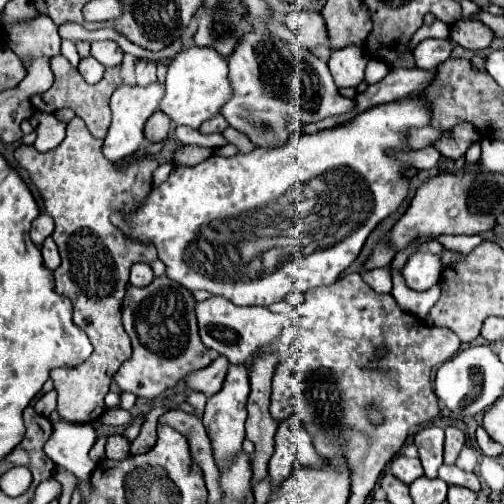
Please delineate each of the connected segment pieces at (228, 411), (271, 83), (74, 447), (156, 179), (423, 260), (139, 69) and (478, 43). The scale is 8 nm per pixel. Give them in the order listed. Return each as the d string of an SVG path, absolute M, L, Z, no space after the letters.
M230 364L228 374L224 378L222 390L212 394L206 400L206 412L204 412L204 428L206 434L212 442L212 450L214 450L214 460L218 464L220 470L226 468L226 464L230 464L232 456L236 452L242 450L242 440L244 440L244 422L246 422L246 400L250 394L250 384L248 384L248 368L240 368L236 364Z
M260 32L244 34L228 58L228 66L232 96L224 108L220 108L220 114L232 128L246 134L254 146L282 146L290 136L294 136L286 130L288 116L296 116L302 122L318 122L328 116L346 114L354 108L354 100L338 94L326 62L316 58L306 48L290 52L290 46L286 46L286 42L282 42L278 36Z
M58 420L52 428L52 436L46 442L46 454L54 460L56 467L66 468L78 480L88 480L96 466L88 456L92 444L96 442L94 426Z
M164 163L159 165L158 168L153 173L153 185L160 186L164 181L167 180L170 172L172 171L172 164L171 163Z
M424 250L414 252L408 258L406 266L402 268L406 286L416 292L430 290L440 280L440 274L442 274L442 256Z
M138 60L136 62L136 78L138 78L138 84L140 86L148 86L152 82L156 82L156 62L152 60Z
M462 18L456 24L452 24L450 28L452 28L450 38L458 42L462 48L472 50L472 52L480 52L488 48L494 40L494 32L488 26L484 26L480 20Z

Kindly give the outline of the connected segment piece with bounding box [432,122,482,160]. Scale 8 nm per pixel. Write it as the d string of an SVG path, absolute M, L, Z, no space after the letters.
M462 122L462 124L456 124L450 132L444 132L440 136L440 140L436 140L432 146L438 148L438 152L442 156L448 156L448 158L460 158L466 154L468 146L472 142L478 142L482 136L476 132L476 128L468 122Z

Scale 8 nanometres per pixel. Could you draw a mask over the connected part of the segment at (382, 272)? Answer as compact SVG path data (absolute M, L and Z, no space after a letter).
M378 268L378 270L372 270L372 272L362 272L362 278L364 278L376 292L390 292L390 290L392 290L388 268Z

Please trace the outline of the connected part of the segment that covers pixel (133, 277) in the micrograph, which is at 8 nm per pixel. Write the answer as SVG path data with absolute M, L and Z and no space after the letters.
M134 264L132 270L130 270L130 284L132 286L148 286L152 282L154 274L152 274L152 268L148 264Z

